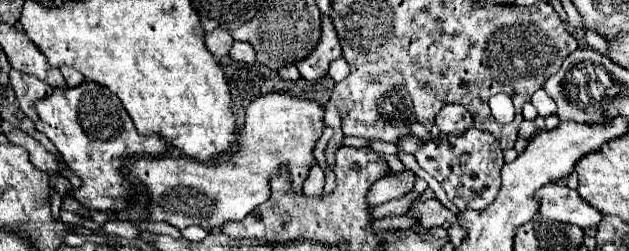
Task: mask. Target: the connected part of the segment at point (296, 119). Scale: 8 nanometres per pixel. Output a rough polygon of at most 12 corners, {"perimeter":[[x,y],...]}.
{"perimeter":[[268,93],[230,157],[138,157],[148,221],[208,231],[302,189],[324,109]]}

